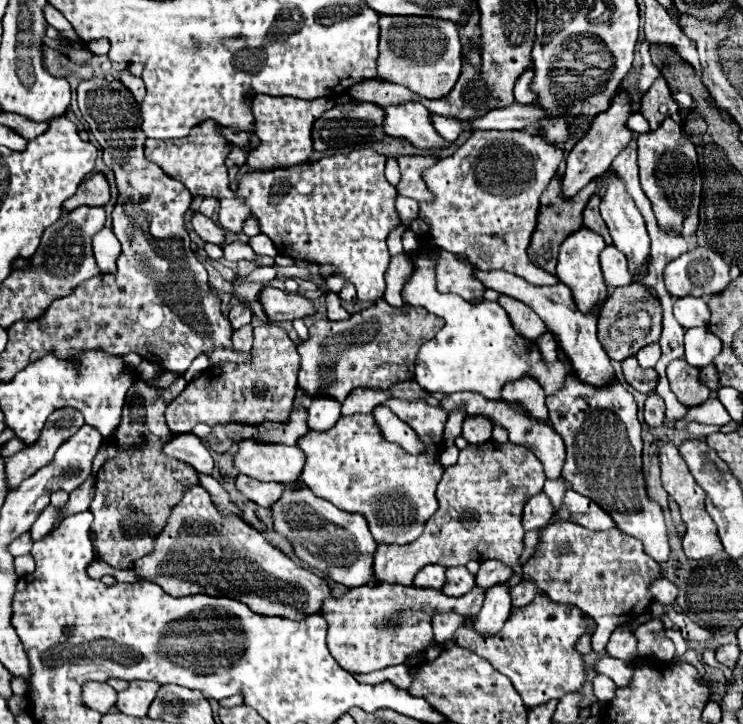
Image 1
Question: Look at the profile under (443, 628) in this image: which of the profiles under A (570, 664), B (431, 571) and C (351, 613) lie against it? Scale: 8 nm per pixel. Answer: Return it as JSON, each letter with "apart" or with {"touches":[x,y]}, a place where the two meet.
{"A":{"touches":[454,633]},"B":"apart","C":{"touches":[440,612]}}

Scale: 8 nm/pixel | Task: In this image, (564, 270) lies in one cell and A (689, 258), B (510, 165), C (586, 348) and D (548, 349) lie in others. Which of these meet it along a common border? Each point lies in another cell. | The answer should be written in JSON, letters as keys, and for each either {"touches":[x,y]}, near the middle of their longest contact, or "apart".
{"A":"apart","B":{"touches":[557,276]},"C":{"touches":[575,301]},"D":"apart"}

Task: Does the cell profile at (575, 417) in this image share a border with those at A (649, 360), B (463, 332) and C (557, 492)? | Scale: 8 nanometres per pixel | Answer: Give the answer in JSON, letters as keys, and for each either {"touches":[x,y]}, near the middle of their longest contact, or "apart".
{"A":"apart","B":{"touches":[563,379]},"C":{"touches":[565,480]}}

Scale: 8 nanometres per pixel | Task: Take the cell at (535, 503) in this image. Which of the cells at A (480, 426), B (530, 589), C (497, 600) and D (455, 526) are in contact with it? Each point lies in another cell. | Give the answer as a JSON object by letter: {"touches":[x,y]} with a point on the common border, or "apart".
{"A":"apart","B":"apart","C":"apart","D":{"touches":[523,509]}}

